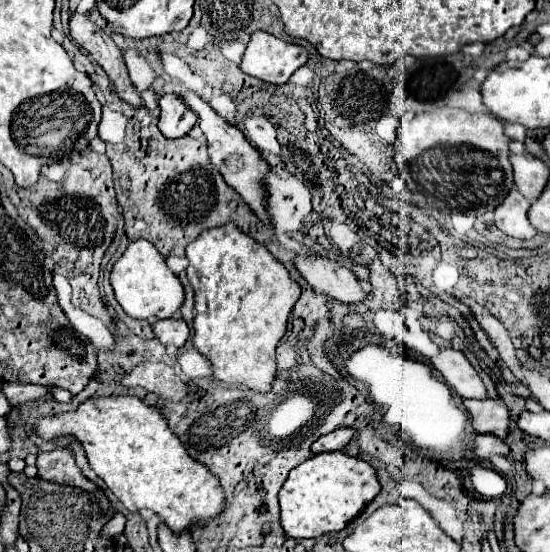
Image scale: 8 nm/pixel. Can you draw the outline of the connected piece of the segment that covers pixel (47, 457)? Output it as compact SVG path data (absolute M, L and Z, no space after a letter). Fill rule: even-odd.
M56 447L52 451L40 453L38 455L38 477L46 479L46 481L56 481L56 483L68 483L68 485L78 485L82 489L92 491L100 505L108 505L108 499L102 491L96 489L96 485L92 481L88 481L74 459L74 451L70 447Z

